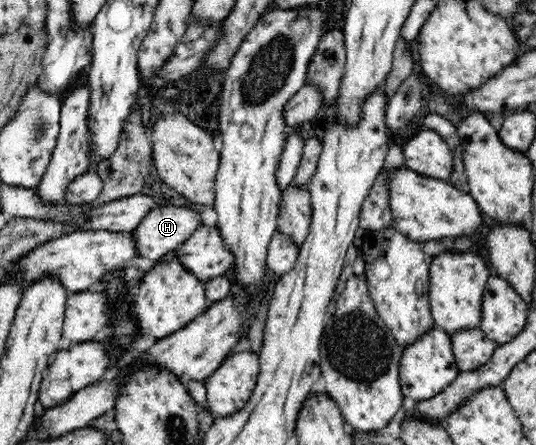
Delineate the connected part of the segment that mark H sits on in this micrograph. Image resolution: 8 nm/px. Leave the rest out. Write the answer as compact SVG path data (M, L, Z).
M158 206L150 210L132 232L138 256L158 262L186 243L202 224L195 210L184 206Z

